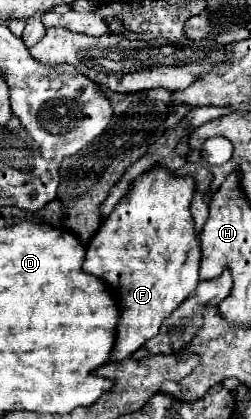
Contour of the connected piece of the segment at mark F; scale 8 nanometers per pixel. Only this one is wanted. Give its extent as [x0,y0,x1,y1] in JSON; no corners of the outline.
[84,165,202,361]

